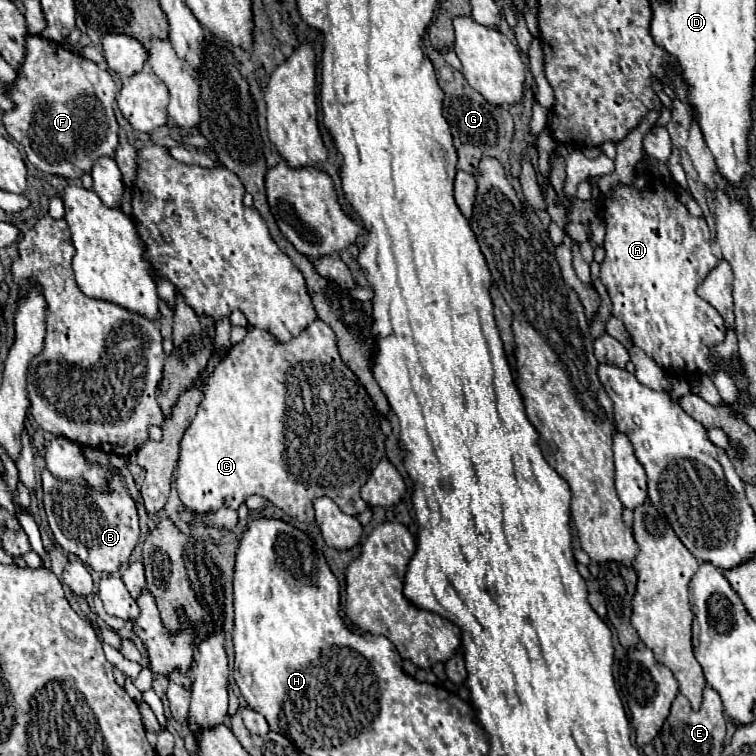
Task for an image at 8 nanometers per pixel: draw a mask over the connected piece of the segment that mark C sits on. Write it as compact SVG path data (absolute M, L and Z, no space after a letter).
M317 318L306 331L302 331L302 335L290 339L288 343L276 343L272 339L268 339L268 333L264 329L256 329L250 327L248 335L244 341L232 345L228 349L228 353L224 355L224 359L220 361L220 365L216 367L216 371L212 373L212 377L208 379L208 385L204 385L204 397L198 405L196 417L190 421L190 425L186 427L182 439L180 439L180 457L178 457L178 477L174 481L174 487L178 491L180 501L184 503L184 507L192 513L208 513L208 511L216 511L222 505L230 507L230 509L238 509L248 497L252 495L262 495L266 497L274 507L282 509L286 515L290 515L292 519L298 521L314 521L314 509L312 509L312 499L316 497L330 497L336 501L336 505L346 513L346 515L360 515L362 511L368 509L368 503L362 501L360 497L360 487L368 481L372 469L380 463L380 459L386 455L384 451L384 437L380 433L380 417L376 417L376 409L374 403L370 399L370 395L366 391L362 391L362 385L358 383L356 375L342 363L338 349L336 349L336 335L334 331Z

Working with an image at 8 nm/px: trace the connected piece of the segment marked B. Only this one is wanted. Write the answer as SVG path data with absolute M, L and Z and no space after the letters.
M48 469L42 471L44 487L44 509L48 525L54 533L56 543L66 551L82 559L90 569L98 573L116 573L128 563L134 547L138 545L138 511L136 503L126 491L122 475L116 475L110 483L110 493L96 493L82 485L60 481L52 477Z

